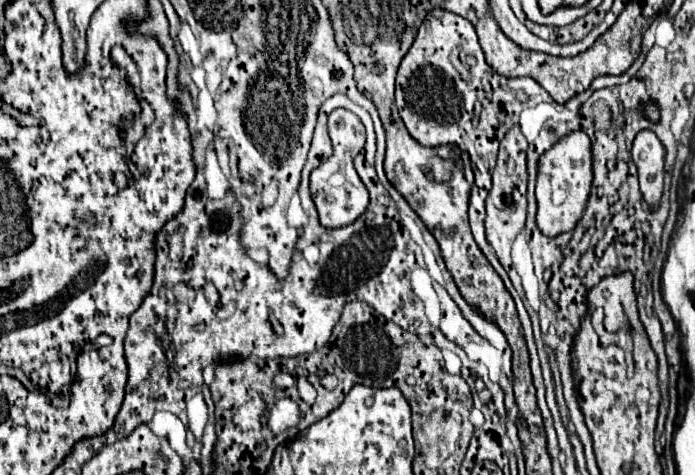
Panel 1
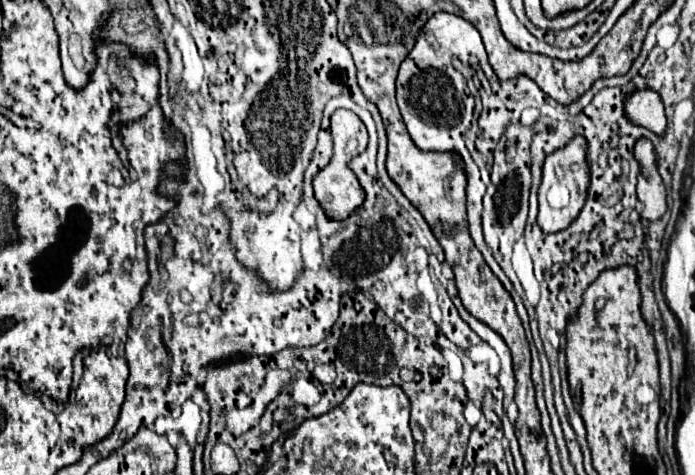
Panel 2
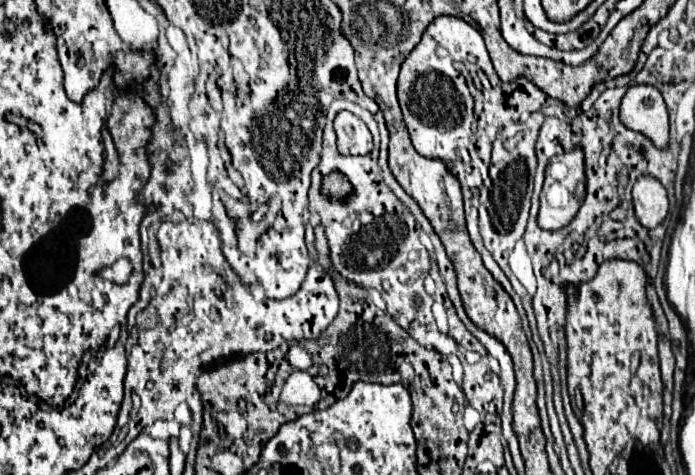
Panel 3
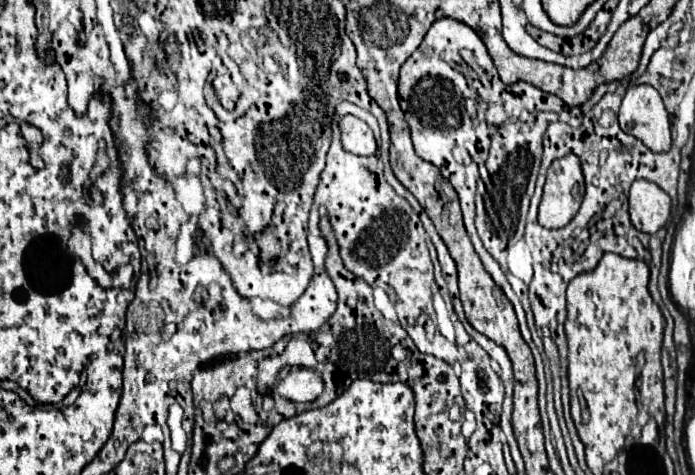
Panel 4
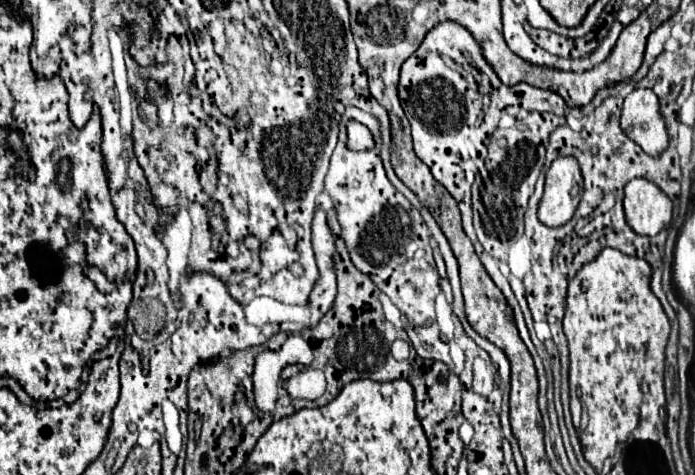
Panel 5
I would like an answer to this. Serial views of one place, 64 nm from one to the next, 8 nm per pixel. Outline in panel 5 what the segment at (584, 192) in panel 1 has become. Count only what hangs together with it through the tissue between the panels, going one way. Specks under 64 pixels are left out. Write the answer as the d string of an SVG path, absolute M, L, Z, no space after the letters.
M556 158L546 172L544 196L538 206L538 220L542 224L562 226L562 220L568 220L580 202L580 196L570 196L574 186L582 186L582 174L576 158Z

